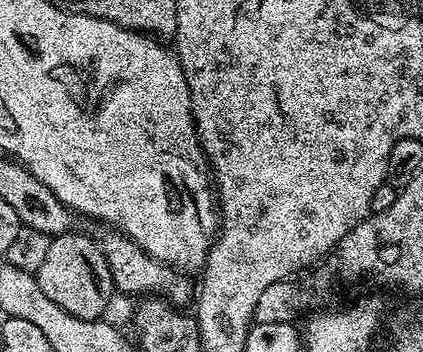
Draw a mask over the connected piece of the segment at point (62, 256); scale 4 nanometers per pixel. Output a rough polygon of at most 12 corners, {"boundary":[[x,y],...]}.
{"boundary":[[56,235],[38,263],[44,297],[101,319],[116,295],[101,246]]}

